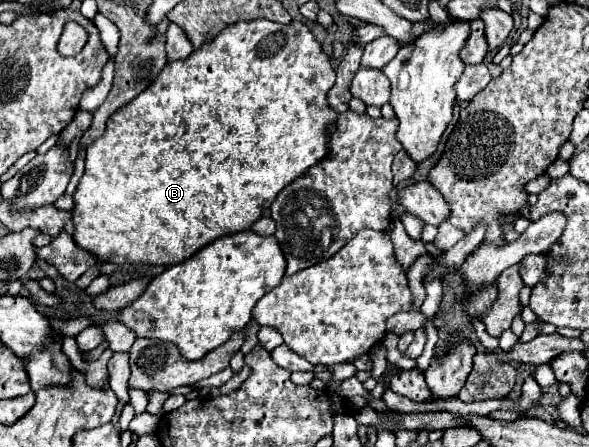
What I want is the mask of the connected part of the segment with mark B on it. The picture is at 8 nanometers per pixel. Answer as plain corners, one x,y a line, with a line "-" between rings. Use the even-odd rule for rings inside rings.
252,20
238,22
224,28
218,36
204,42
188,58
178,62
168,62
158,78
140,96
128,102
120,112
112,114
106,124
106,132
86,150
86,172
74,192
74,242
100,256
108,262
148,262
148,264
178,264
190,258
196,250
210,244
218,236
240,232
250,228
258,218
262,218
268,206
274,202
276,194
292,180
302,176
310,166
326,158
326,126
334,120
332,110
326,104
326,92
334,82
334,70
330,66
328,54
316,42
306,24
292,20
290,24
276,24
272,20

